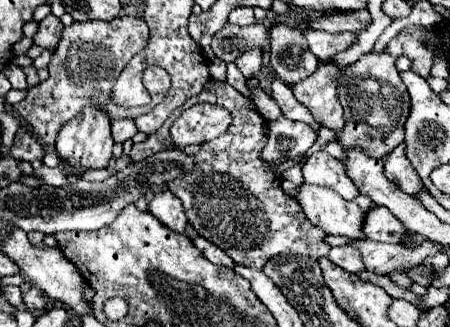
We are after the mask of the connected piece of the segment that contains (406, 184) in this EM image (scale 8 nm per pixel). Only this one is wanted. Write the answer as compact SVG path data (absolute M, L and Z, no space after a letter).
M404 144L394 148L394 152L390 152L386 156L384 174L388 176L388 180L398 184L402 188L402 192L406 192L412 198L416 198L424 190L420 176L416 174L412 164L408 164L408 158L404 156Z

